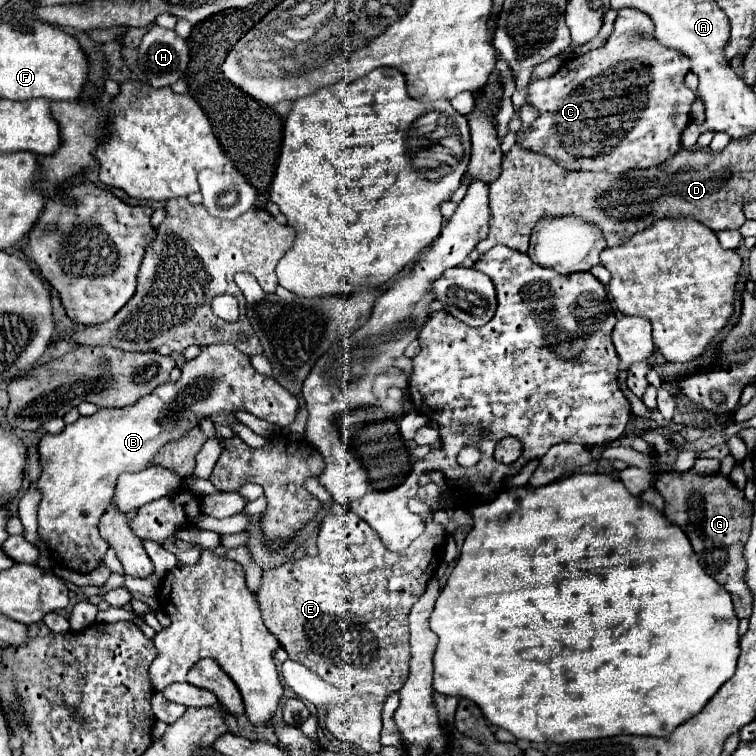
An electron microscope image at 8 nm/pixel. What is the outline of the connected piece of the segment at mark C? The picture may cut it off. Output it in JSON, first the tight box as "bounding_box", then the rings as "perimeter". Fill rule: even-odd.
{"bounding_box":[516,8,696,176],"perimeter":[[[624,8],[618,12],[614,32],[602,48],[566,60],[560,70],[548,78],[530,80],[526,102],[538,110],[538,118],[530,124],[530,128],[518,132],[516,144],[532,152],[546,154],[568,170],[610,172],[618,176],[624,176],[628,170],[660,166],[664,160],[674,156],[674,152],[682,148],[680,134],[690,122],[690,104],[696,100],[696,96],[684,84],[690,64],[678,64],[680,60],[676,58],[670,62],[660,62],[656,54],[646,56],[646,40],[654,40],[652,32],[654,24],[644,12]],[[638,30],[642,30],[646,36],[640,36]]]}

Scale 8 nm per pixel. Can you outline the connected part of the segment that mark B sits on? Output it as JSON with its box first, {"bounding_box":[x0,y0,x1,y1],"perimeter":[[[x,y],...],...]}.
{"bounding_box":[36,344,298,572],"perimeter":[[[212,344],[202,348],[202,354],[198,358],[186,362],[186,366],[182,368],[182,376],[176,384],[162,384],[162,388],[156,388],[156,392],[140,398],[128,408],[100,408],[96,414],[80,418],[76,424],[66,426],[56,436],[44,436],[38,444],[38,456],[42,466],[42,472],[36,480],[36,486],[42,494],[42,500],[38,504],[38,534],[48,544],[52,556],[74,572],[94,572],[108,550],[106,540],[98,534],[98,520],[112,502],[112,490],[116,488],[118,476],[122,472],[140,472],[148,468],[152,456],[166,442],[184,436],[184,432],[196,426],[200,418],[234,410],[246,410],[260,420],[284,428],[294,422],[298,412],[298,400],[288,394],[286,388],[280,388],[280,384],[276,384],[276,380],[272,380],[270,376],[258,374],[252,368],[250,358],[240,350],[232,348],[232,344]]]}

